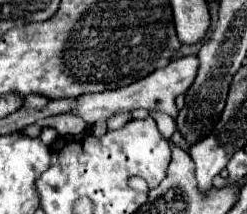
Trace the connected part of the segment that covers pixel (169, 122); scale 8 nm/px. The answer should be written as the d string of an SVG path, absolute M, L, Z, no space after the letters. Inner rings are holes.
M151 111L149 115L155 119L155 123L157 123L157 127L159 127L161 133L165 133L167 137L173 135L173 131L175 131L175 119L171 115L161 113L161 111Z

